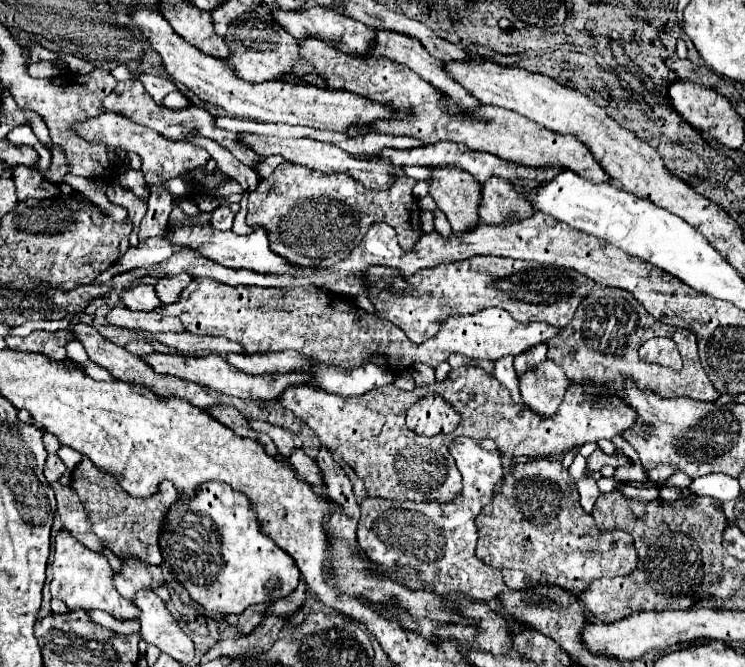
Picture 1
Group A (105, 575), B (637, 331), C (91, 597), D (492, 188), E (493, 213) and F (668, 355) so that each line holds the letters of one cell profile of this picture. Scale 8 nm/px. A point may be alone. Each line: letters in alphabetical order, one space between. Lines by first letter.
A C
B
D E
F

